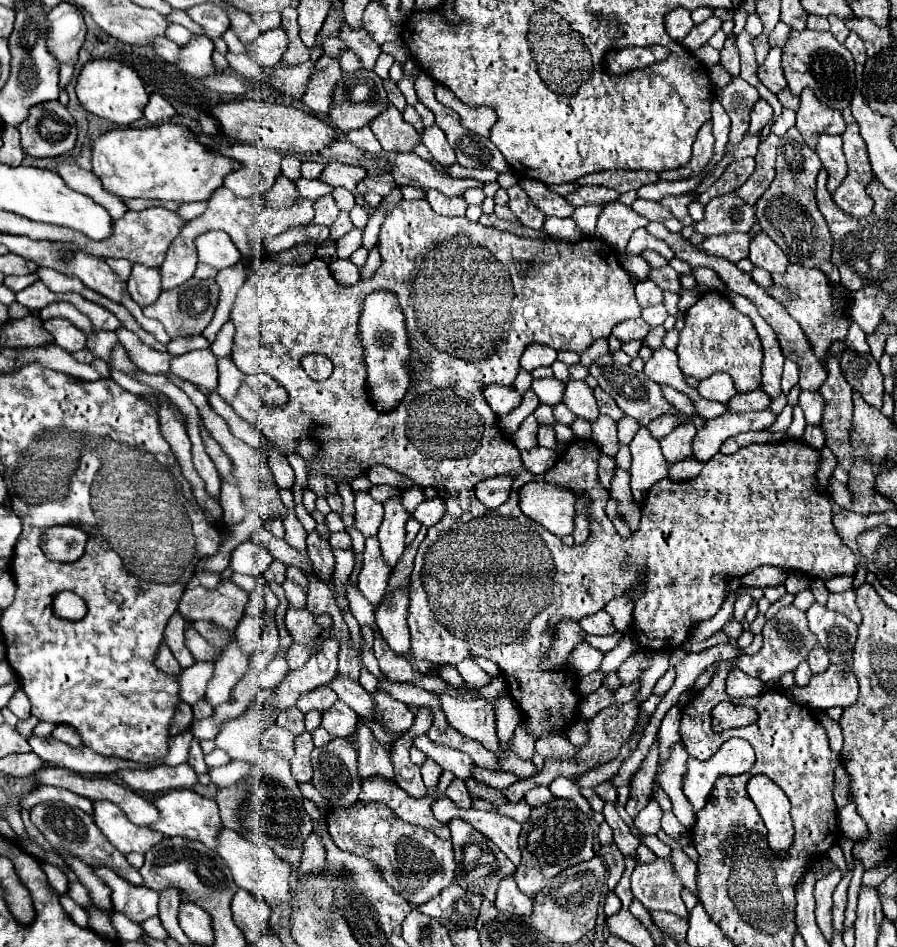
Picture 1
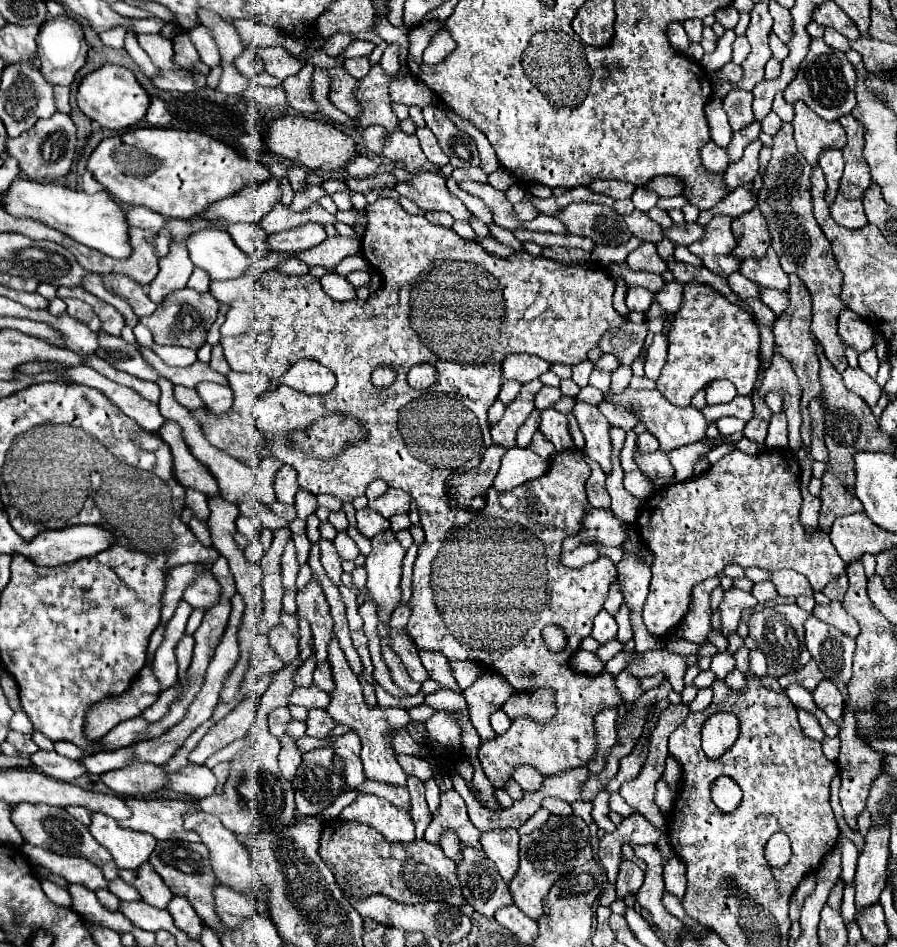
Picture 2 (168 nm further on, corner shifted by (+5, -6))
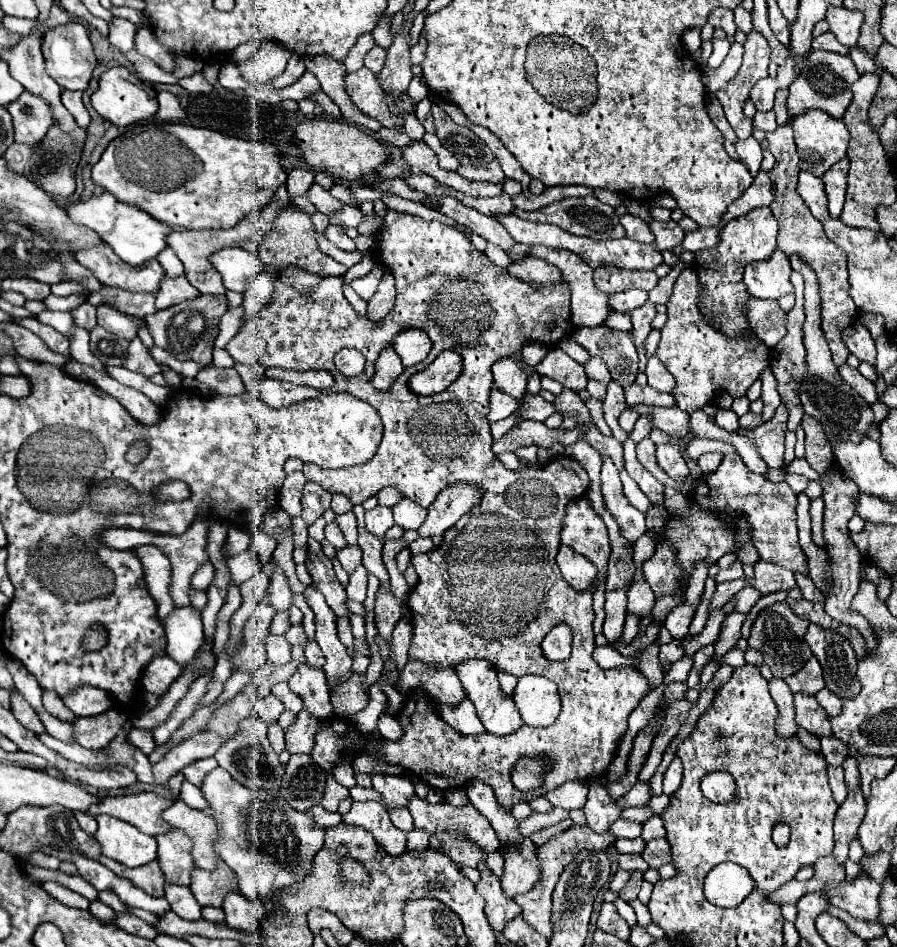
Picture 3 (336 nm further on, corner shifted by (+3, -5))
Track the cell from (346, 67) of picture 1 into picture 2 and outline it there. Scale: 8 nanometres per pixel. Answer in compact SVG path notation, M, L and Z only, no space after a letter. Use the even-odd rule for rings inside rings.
M361 56L361 58L349 58L343 68L357 80L361 80L363 76L367 76L367 72L371 70L371 64L369 64L369 56Z

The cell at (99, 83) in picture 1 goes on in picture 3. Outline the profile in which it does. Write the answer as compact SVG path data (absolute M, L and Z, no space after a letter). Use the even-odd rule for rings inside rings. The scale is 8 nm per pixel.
M111 67L101 75L99 87L91 95L91 105L109 123L113 123L117 127L125 127L125 125L153 117L157 111L157 99L155 97L157 97L155 89L149 83L135 77L127 67Z

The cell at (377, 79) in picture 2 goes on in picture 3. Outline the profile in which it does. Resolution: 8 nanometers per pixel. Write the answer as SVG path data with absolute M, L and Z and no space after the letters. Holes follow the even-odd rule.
M403 27L397 31L393 45L387 49L385 67L381 69L377 79L383 91L391 93L393 97L401 97L407 91L413 73L409 61L409 31L405 31Z

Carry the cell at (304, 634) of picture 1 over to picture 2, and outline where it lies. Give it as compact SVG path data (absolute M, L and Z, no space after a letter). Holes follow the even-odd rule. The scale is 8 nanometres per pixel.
M275 626L267 636L269 636L269 646L283 660L283 664L289 664L299 656L297 638L293 634L289 634L283 626Z

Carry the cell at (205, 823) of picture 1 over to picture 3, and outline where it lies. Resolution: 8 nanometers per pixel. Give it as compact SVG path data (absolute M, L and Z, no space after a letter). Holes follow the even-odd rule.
M137 793L137 795L125 795L125 797L105 797L93 811L91 815L107 813L115 819L127 821L141 829L143 833L157 837L163 833L169 833L173 827L165 823L161 813L173 805L171 799L165 799L155 793Z

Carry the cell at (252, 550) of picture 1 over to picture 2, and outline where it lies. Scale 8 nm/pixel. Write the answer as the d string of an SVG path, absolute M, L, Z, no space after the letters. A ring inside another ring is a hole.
M257 542L257 544L249 544L243 552L245 552L247 562L251 562L251 564L259 564L261 558L263 558L263 546L261 546L261 542Z

